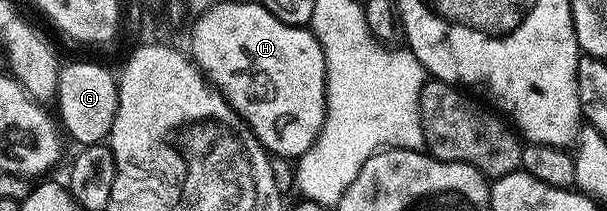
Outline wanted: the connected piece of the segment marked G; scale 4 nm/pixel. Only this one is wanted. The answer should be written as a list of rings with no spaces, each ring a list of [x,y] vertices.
[[[91,61],[64,64],[59,70],[58,105],[58,120],[66,136],[68,133],[76,141],[76,146],[98,145],[106,142],[119,106],[119,83],[116,74],[114,72],[111,74],[105,66],[94,65]]]

